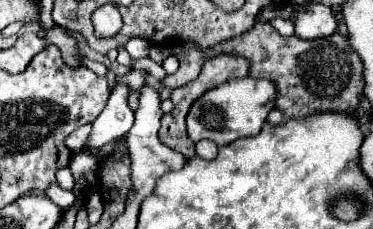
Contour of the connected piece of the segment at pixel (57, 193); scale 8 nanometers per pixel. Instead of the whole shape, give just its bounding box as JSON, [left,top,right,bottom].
[47,185,75,207]

